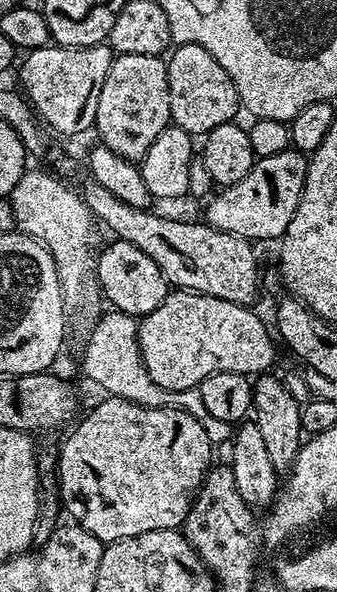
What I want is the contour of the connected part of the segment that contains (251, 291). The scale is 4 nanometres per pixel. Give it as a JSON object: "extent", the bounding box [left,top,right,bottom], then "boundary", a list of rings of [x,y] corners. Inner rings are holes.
{"extent":[54,154,258,306],"boundary":[[[70,154],[56,155],[54,166],[58,178],[73,183],[95,219],[102,226],[106,225],[115,239],[136,244],[140,252],[156,260],[156,268],[160,268],[171,287],[232,300],[241,306],[253,303],[258,294],[258,258],[254,255],[255,247],[247,239],[218,230],[202,220],[181,222],[178,218],[161,218],[150,208],[132,208],[132,204],[124,204],[124,200],[112,196],[112,192],[108,192],[108,188],[95,180],[89,169]]]}

